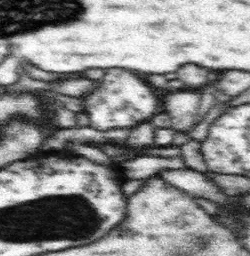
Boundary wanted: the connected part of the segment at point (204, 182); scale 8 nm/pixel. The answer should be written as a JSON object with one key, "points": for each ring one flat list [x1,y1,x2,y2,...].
{"points":[[185,168,183,170,164,170,158,174,162,178,166,178,168,182,182,190,194,195,194,197,206,197,206,199,214,200,217,205,222,205,226,199,226,195,222,195,218,188,206,179,200,172]]}

